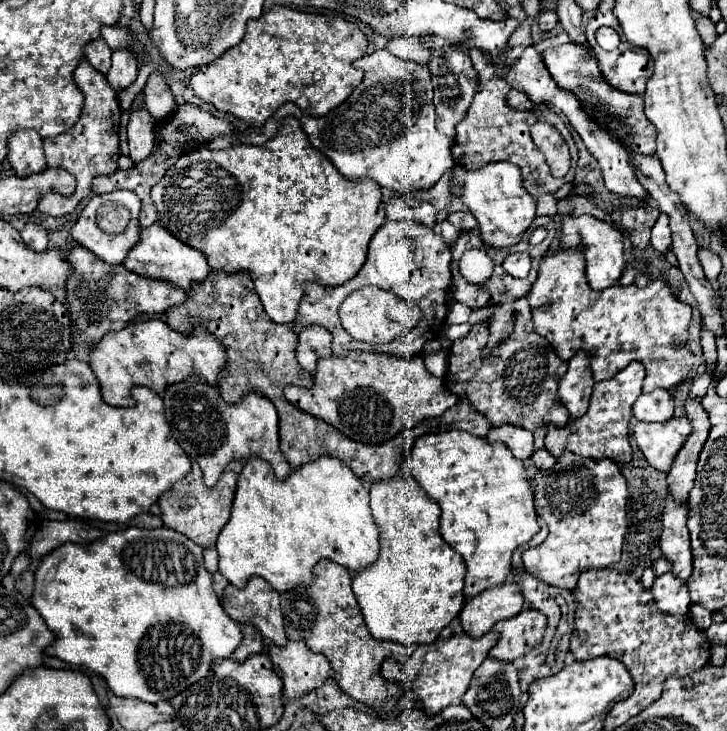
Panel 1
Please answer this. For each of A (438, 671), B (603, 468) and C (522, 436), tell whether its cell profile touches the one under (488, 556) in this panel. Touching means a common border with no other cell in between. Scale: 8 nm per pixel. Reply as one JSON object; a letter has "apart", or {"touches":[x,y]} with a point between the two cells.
{"A":"apart","B":{"touches":[533,501]},"C":{"touches":[506,446]}}

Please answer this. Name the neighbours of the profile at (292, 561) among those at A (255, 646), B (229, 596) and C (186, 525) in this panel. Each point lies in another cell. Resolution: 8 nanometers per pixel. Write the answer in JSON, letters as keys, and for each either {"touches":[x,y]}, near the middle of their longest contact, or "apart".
{"A":"apart","B":{"touches":[258,576]},"C":{"touches":[231,504]}}

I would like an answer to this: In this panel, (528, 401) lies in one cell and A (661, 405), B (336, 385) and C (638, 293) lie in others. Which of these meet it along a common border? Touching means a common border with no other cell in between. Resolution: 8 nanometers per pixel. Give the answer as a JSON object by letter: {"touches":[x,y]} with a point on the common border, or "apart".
{"A":"apart","B":{"touches":[447,388]},"C":{"touches":[542,335]}}

